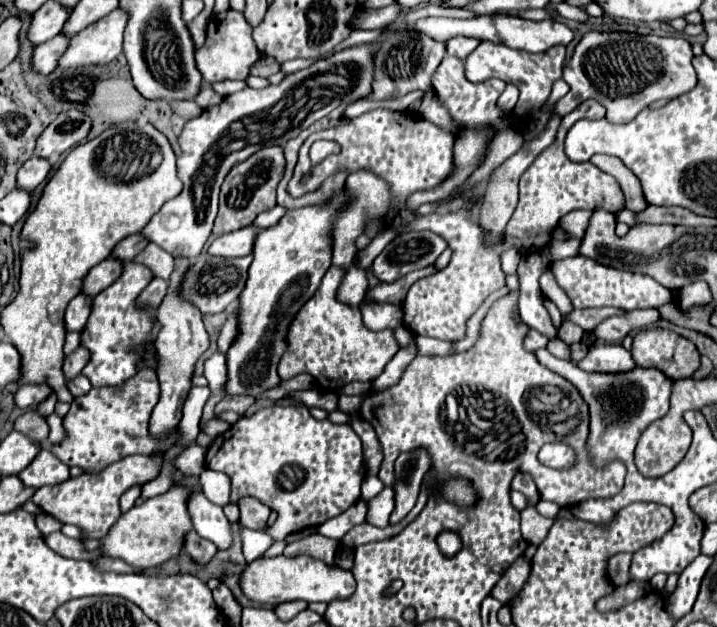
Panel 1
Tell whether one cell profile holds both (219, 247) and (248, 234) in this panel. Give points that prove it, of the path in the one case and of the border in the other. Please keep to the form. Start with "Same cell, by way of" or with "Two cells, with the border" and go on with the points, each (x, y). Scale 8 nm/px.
Same cell, by way of (233, 246)

